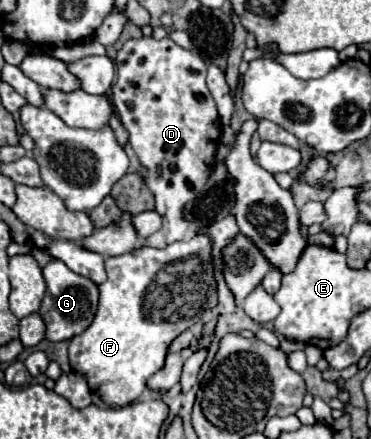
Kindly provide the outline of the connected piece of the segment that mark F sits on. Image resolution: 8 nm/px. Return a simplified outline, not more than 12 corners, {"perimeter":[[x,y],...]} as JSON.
{"perimeter":[[206,234],[104,262],[70,368],[138,400],[216,306]]}

